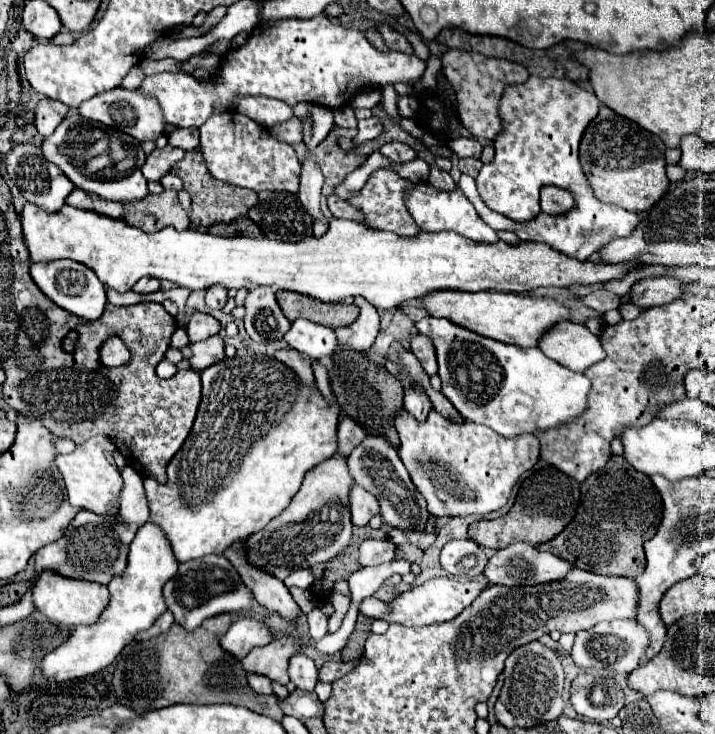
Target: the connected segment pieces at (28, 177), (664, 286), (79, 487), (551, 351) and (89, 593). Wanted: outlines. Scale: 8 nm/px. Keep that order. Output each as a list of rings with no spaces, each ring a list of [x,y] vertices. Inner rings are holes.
[[[18,144],[16,148],[12,148],[6,156],[6,170],[26,200],[50,214],[58,212],[64,206],[66,196],[74,190],[74,184],[62,174],[62,170],[58,170],[58,166],[48,162],[42,150],[34,144]]]
[[[658,276],[658,278],[644,278],[638,280],[632,286],[630,300],[636,306],[642,308],[652,308],[652,306],[662,306],[670,304],[684,294],[684,282],[680,282],[674,276]]]
[[[94,436],[88,442],[76,446],[72,454],[56,454],[54,466],[60,470],[66,490],[68,490],[68,500],[72,506],[82,506],[84,510],[106,514],[112,510],[112,502],[118,498],[120,488],[122,488],[122,476],[116,466],[112,466],[104,452],[106,446],[112,446],[110,438],[106,436]]]
[[[574,322],[554,326],[550,334],[542,336],[542,344],[538,344],[538,348],[574,372],[584,372],[592,364],[606,358],[600,338],[594,336],[586,326]]]
[[[40,574],[34,584],[34,606],[56,626],[60,628],[76,628],[80,624],[90,626],[98,622],[100,614],[110,602],[110,592],[106,586],[96,582],[82,582],[72,578],[62,578],[60,574]]]

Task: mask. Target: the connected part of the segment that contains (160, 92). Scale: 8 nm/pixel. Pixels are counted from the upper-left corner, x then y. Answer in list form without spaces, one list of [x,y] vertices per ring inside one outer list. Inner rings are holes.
[[[324,14],[308,20],[278,22],[274,30],[256,26],[248,42],[232,48],[224,58],[220,72],[214,78],[198,80],[186,72],[160,72],[144,78],[138,92],[154,98],[172,126],[202,126],[214,110],[230,110],[238,98],[266,96],[282,100],[290,106],[298,102],[320,104],[338,110],[350,104],[356,92],[384,88],[386,84],[416,84],[426,70],[426,62],[414,54],[398,50],[378,50],[368,38],[344,24],[332,24]]]

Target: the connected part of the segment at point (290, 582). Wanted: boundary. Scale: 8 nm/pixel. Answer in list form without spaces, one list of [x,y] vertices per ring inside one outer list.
[[[296,570],[296,572],[292,572],[286,580],[284,580],[284,584],[288,586],[288,588],[292,588],[292,586],[298,586],[298,588],[310,588],[312,586],[312,574],[310,574],[310,570]]]

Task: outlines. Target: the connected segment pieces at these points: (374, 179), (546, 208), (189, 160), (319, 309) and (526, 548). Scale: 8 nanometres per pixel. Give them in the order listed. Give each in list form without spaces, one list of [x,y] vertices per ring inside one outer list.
[[[380,168],[370,174],[360,194],[348,198],[348,202],[364,216],[368,226],[378,230],[390,230],[390,232],[396,232],[398,236],[414,236],[420,232],[420,228],[416,226],[414,218],[406,208],[406,198],[410,196],[410,188],[412,188],[410,180],[398,176],[398,172],[394,172],[392,168]]]
[[[544,186],[540,192],[540,208],[544,214],[562,216],[574,208],[574,198],[570,192],[566,192],[562,188]]]
[[[190,150],[184,154],[184,158],[180,162],[176,162],[170,170],[170,174],[182,178],[184,182],[184,190],[190,194],[192,198],[192,210],[190,210],[190,222],[194,228],[210,228],[214,224],[222,224],[222,222],[234,222],[240,216],[246,216],[250,208],[256,206],[258,202],[258,194],[254,190],[248,188],[238,188],[238,186],[230,186],[224,182],[218,182],[216,178],[210,176],[210,172],[206,170],[204,162],[202,162],[202,152]]]
[[[276,292],[278,306],[282,308],[284,316],[294,322],[296,318],[306,318],[310,322],[328,326],[328,328],[342,328],[350,326],[358,318],[358,308],[354,304],[328,304],[318,302],[314,298],[306,298],[302,294],[290,294],[290,292]]]
[[[510,544],[506,548],[500,548],[486,564],[484,574],[490,580],[490,584],[504,584],[504,586],[532,586],[532,584],[542,584],[542,582],[552,582],[558,578],[564,578],[566,570],[570,570],[572,566],[550,554],[550,552],[540,552],[536,546],[530,544]]]

